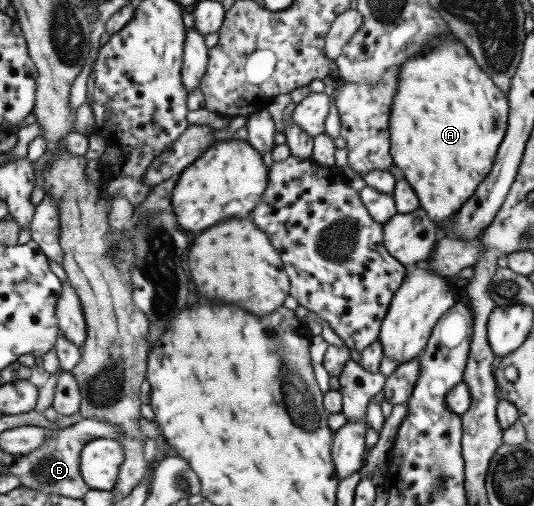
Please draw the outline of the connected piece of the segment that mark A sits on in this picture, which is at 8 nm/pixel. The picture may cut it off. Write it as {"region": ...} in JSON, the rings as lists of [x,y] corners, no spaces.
{"region":[[[454,36],[442,37],[442,39],[432,39],[428,45],[415,55],[411,56],[405,63],[399,66],[400,72],[397,78],[397,101],[393,102],[393,121],[388,121],[388,132],[393,133],[393,157],[392,164],[401,169],[403,179],[408,181],[413,191],[419,199],[419,207],[428,214],[432,222],[442,219],[452,218],[454,213],[473,195],[475,188],[483,181],[489,173],[498,145],[503,139],[505,128],[507,127],[508,101],[500,89],[485,76],[485,73],[477,67],[476,61],[469,55],[466,47]]]}

